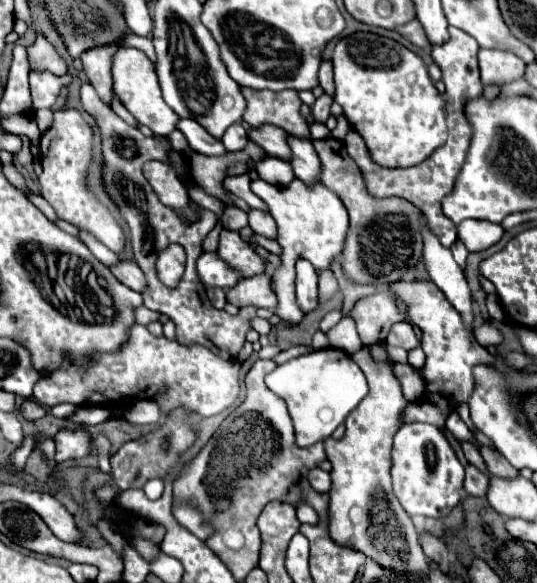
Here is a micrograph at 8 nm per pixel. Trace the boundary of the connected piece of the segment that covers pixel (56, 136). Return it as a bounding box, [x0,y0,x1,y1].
[40,110,124,254]

